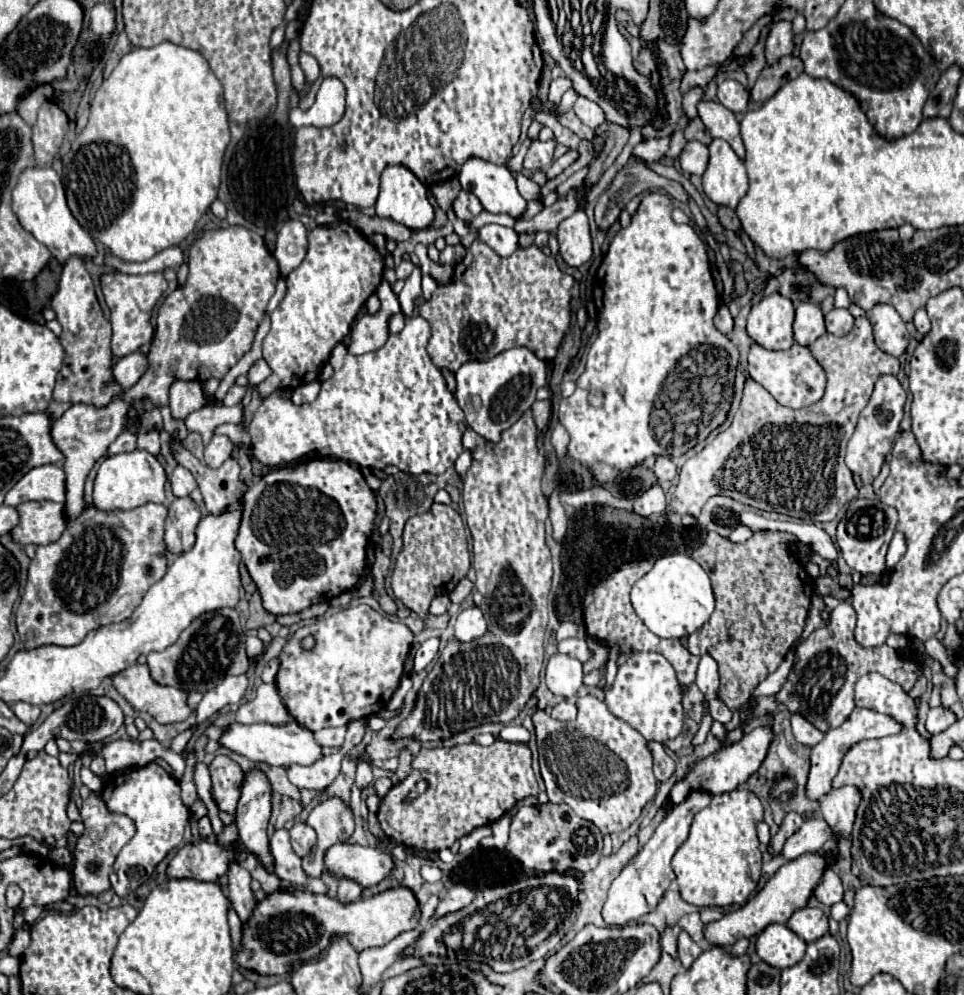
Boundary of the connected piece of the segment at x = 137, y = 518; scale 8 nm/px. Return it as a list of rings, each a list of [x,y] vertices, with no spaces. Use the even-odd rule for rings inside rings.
[[[146,503],[132,511],[100,511],[92,507],[84,509],[72,523],[68,523],[58,541],[50,545],[38,545],[36,555],[30,561],[24,595],[16,609],[16,627],[24,647],[36,649],[44,645],[78,645],[90,631],[128,619],[128,615],[132,615],[136,609],[136,603],[140,603],[144,597],[144,591],[164,577],[166,517],[168,509],[158,503]]]

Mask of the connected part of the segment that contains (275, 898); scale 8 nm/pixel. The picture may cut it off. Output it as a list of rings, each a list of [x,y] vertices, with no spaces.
[[[404,887],[388,889],[354,903],[340,903],[328,895],[314,895],[302,889],[276,891],[264,901],[258,901],[252,919],[244,925],[242,951],[236,955],[236,963],[260,975],[284,975],[292,965],[316,957],[328,947],[334,935],[346,937],[356,951],[364,951],[388,943],[402,931],[418,927],[418,919],[418,901],[412,891]]]

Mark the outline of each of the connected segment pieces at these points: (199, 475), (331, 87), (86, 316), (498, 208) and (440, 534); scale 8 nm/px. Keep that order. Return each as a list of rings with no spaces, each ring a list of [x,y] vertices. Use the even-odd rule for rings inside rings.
[[[172,443],[172,455],[178,465],[186,467],[194,479],[198,481],[198,487],[204,497],[204,507],[212,515],[222,515],[228,511],[230,505],[240,503],[240,497],[248,491],[244,479],[240,477],[240,463],[236,457],[230,457],[222,467],[212,469],[204,463],[200,463],[190,451],[186,451],[182,445]]]
[[[328,77],[322,81],[316,103],[308,111],[292,109],[290,111],[290,123],[300,129],[304,125],[316,125],[318,128],[331,127],[340,121],[344,115],[344,95],[346,89],[336,77]]]
[[[68,259],[62,267],[58,281],[58,291],[52,297],[50,307],[56,311],[56,319],[62,325],[60,343],[64,345],[64,363],[60,375],[56,377],[54,399],[56,401],[74,401],[90,403],[96,407],[106,405],[114,395],[122,393],[116,383],[112,383],[112,351],[110,351],[110,321],[104,317],[98,299],[94,295],[92,279],[84,267],[82,259]]]
[[[470,157],[460,173],[458,181],[464,191],[474,193],[482,207],[490,213],[508,213],[520,217],[526,209],[526,201],[520,197],[512,173],[502,165],[494,165],[480,157]]]
[[[434,503],[426,513],[410,517],[404,525],[404,547],[396,557],[392,573],[392,589],[418,617],[426,619],[430,603],[436,595],[450,593],[471,567],[471,554],[466,547],[466,533],[462,517],[450,505]]]

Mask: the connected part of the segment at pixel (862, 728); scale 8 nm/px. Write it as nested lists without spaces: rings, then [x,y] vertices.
[[[856,707],[852,711],[852,715],[840,727],[828,731],[824,735],[824,739],[818,745],[812,747],[812,755],[810,755],[812,767],[810,767],[810,777],[808,777],[808,797],[810,799],[820,799],[820,797],[824,797],[832,789],[832,779],[836,777],[836,773],[840,769],[840,763],[842,763],[842,757],[844,757],[846,749],[850,749],[858,741],[886,737],[886,735],[896,735],[900,731],[902,731],[902,723],[896,721],[894,717],[884,715],[884,713],[876,713],[876,711],[870,711],[870,709]]]

